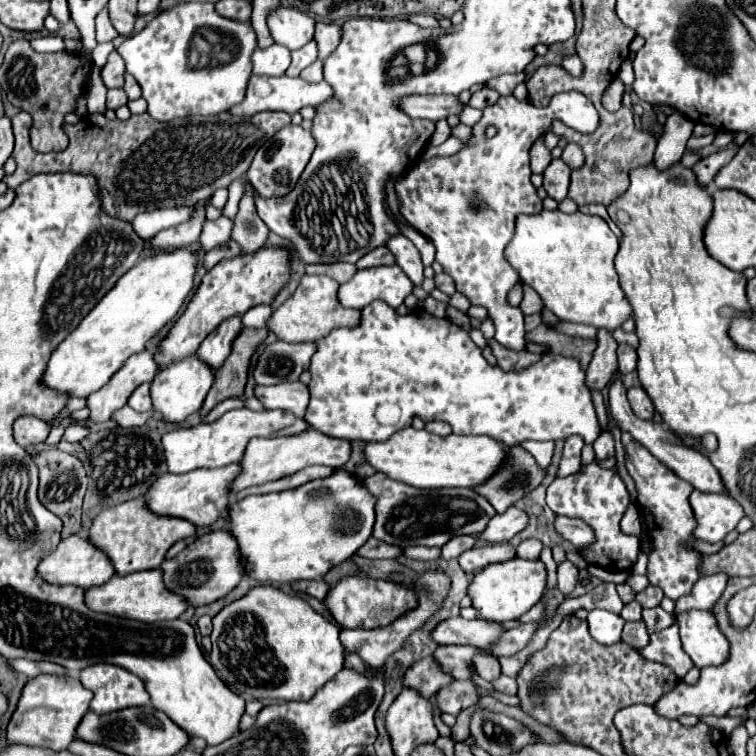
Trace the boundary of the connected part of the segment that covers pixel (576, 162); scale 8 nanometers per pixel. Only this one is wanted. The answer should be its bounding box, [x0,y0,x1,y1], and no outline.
[561,144,585,170]

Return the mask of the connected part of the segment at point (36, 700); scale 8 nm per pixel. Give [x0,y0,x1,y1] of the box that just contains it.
[7,674,93,750]

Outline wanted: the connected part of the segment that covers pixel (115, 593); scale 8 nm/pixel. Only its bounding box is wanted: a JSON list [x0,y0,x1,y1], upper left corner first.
[85,568,189,624]

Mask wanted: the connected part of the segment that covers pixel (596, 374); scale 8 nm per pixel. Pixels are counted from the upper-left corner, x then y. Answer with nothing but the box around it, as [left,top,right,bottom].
[587,330,617,390]

